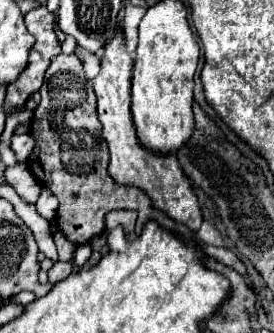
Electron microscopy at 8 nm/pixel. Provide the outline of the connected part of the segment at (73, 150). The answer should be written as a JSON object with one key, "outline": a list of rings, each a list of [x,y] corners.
{"outline":[[[60,53],[58,57],[54,57],[54,61],[46,71],[40,97],[42,99],[30,123],[30,133],[36,139],[36,147],[28,157],[28,167],[34,173],[34,177],[42,185],[50,187],[50,191],[58,197],[60,207],[58,207],[56,221],[68,241],[84,245],[104,229],[104,215],[108,211],[134,209],[140,217],[140,225],[144,225],[148,219],[158,221],[162,227],[174,231],[184,241],[194,241],[206,255],[238,271],[244,277],[246,285],[252,287],[252,281],[246,273],[244,263],[232,251],[220,249],[220,247],[206,247],[202,241],[196,239],[196,235],[188,227],[176,223],[166,213],[156,209],[150,197],[142,189],[114,183],[114,179],[108,173],[108,147],[104,145],[102,125],[96,113],[96,93],[90,81],[86,81],[82,63],[74,53],[72,55]]]}

